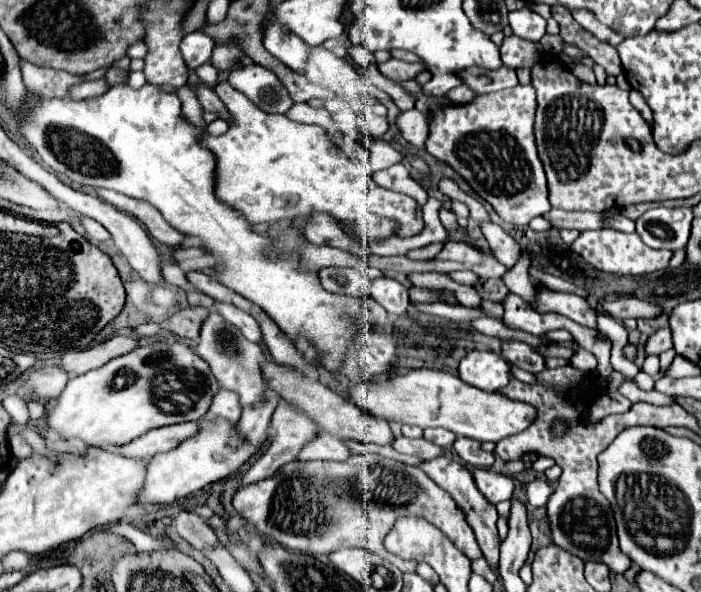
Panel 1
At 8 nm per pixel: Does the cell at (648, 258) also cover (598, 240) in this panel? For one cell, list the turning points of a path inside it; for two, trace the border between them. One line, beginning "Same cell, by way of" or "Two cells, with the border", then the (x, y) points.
Same cell, by way of (617, 266)

